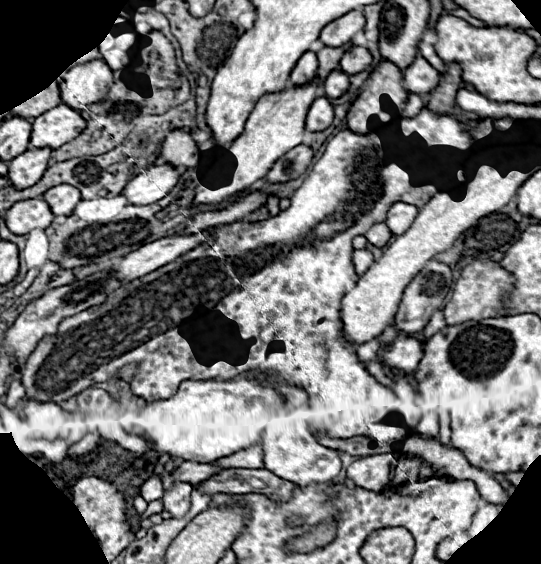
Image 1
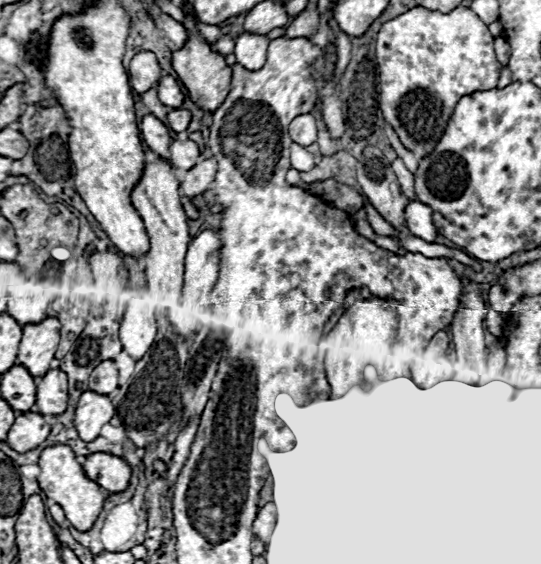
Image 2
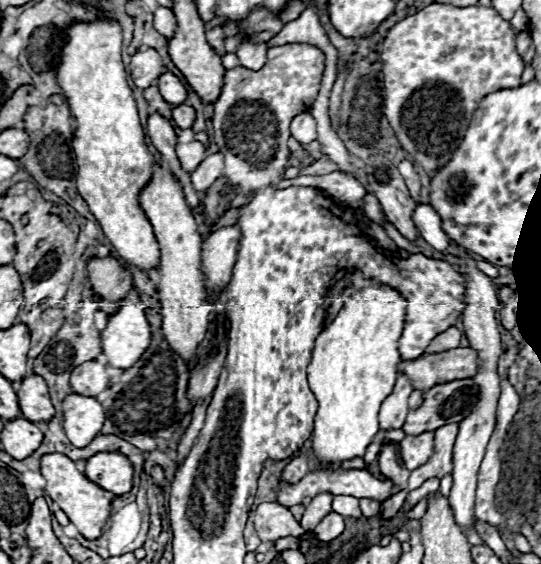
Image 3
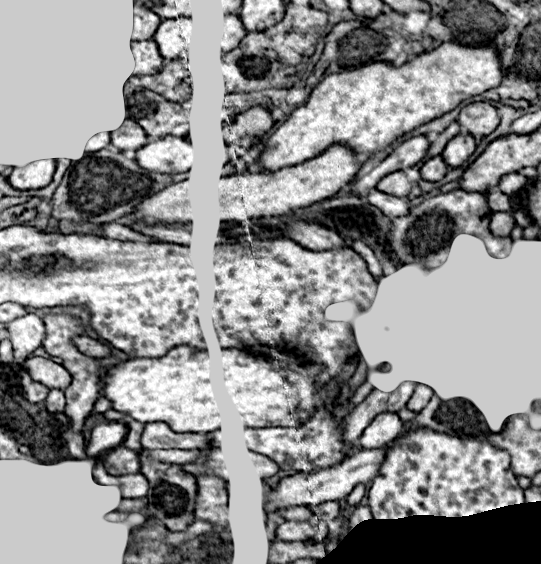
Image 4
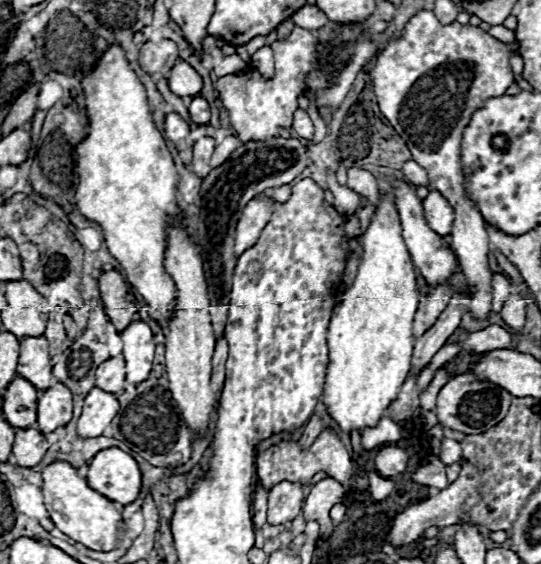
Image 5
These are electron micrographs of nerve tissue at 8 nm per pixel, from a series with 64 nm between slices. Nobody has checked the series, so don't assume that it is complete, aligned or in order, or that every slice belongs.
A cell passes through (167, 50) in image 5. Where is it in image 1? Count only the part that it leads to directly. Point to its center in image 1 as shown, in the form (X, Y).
(338, 33)

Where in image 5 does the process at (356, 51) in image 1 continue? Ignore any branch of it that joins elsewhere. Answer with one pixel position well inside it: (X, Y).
(184, 80)

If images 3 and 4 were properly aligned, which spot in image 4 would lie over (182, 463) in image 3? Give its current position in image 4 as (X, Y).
(49, 229)

